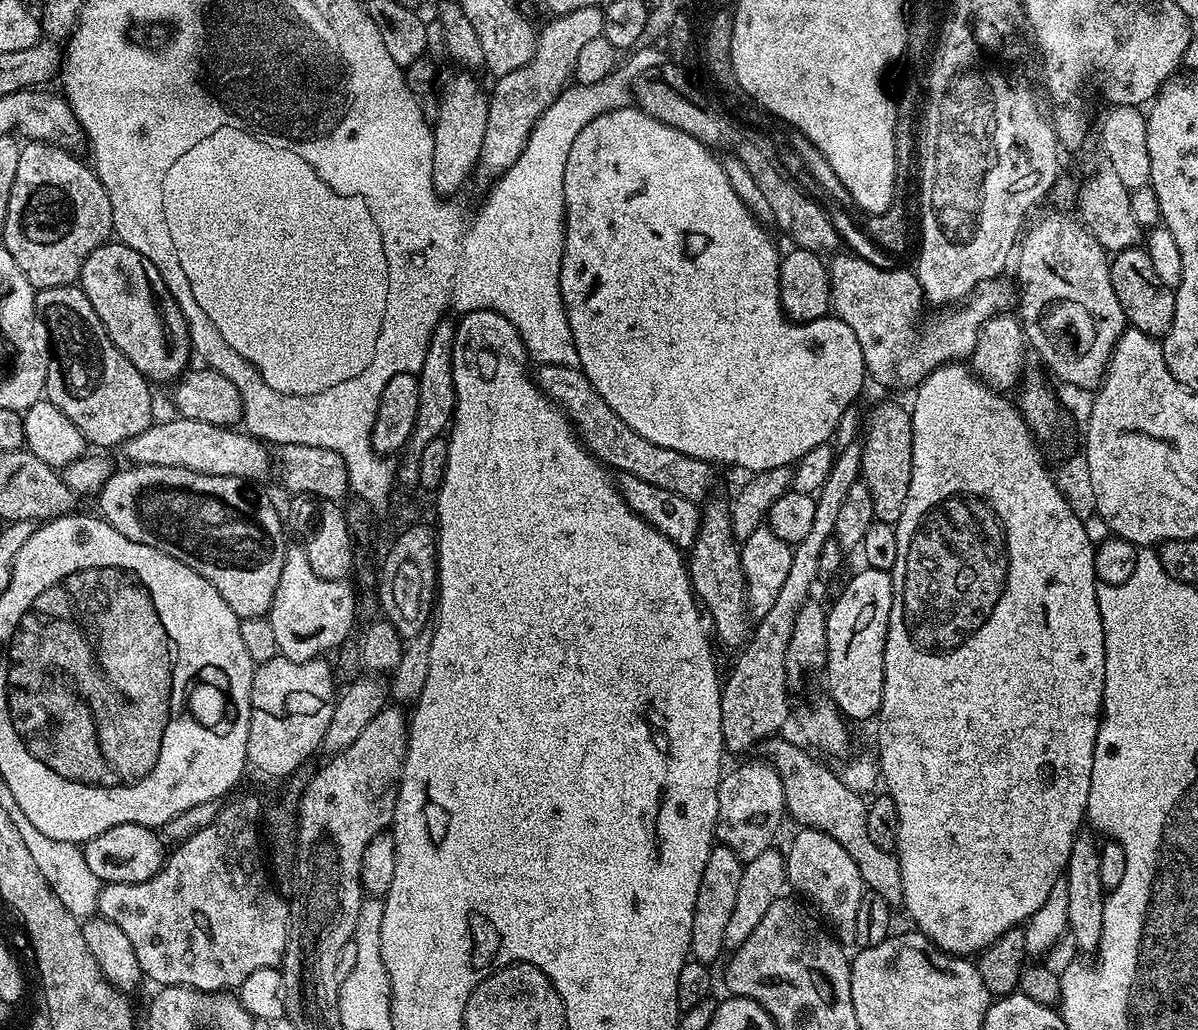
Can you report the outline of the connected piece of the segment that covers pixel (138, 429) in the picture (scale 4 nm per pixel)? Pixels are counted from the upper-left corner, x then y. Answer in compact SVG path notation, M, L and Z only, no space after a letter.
M79 286L39 289L36 311L49 330L54 353L44 387L46 398L78 426L89 445L110 450L106 448L123 445L154 424L149 381L114 346L98 314L94 314L94 306L90 306L90 298Z

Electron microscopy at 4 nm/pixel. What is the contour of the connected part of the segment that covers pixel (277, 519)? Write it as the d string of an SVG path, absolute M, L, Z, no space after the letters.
M166 465L128 467L132 468L125 472L116 470L98 493L98 512L103 520L114 526L118 534L126 534L130 542L154 546L154 550L163 550L170 554L170 558L178 558L178 562L202 574L202 578L206 578L206 582L210 582L210 586L214 586L214 590L226 598L226 606L230 606L230 610L234 610L241 620L267 617L274 602L274 590L278 590L278 582L282 578L286 547L286 528L275 506L263 500L252 489L255 487L251 483L236 476L215 476Z

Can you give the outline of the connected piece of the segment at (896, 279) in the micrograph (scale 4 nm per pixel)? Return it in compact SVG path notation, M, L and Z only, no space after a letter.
M845 250L841 256L830 260L829 276L831 278L831 296L833 313L846 322L853 330L859 344L865 348L863 358L869 364L869 373L884 376L894 376L904 384L919 385L934 369L944 364L967 361L973 354L979 334L985 322L999 313L1003 313L1008 305L1013 305L1016 298L1015 287L1004 282L1002 278L986 280L977 284L972 293L966 298L966 307L956 306L953 311L947 312L944 318L934 321L930 330L916 331L918 316L923 302L926 302L926 293L915 271L904 268L879 268L860 256L851 256L851 251Z

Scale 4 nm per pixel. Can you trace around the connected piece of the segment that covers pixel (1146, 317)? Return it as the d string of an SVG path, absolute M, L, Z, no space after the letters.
M1137 246L1115 253L1110 263L1112 265L1110 278L1118 294L1118 302L1122 302L1127 323L1131 327L1142 330L1148 336L1157 338L1167 336L1174 322L1176 293L1172 286L1159 278L1157 271L1154 270L1154 262L1150 262L1147 247Z

